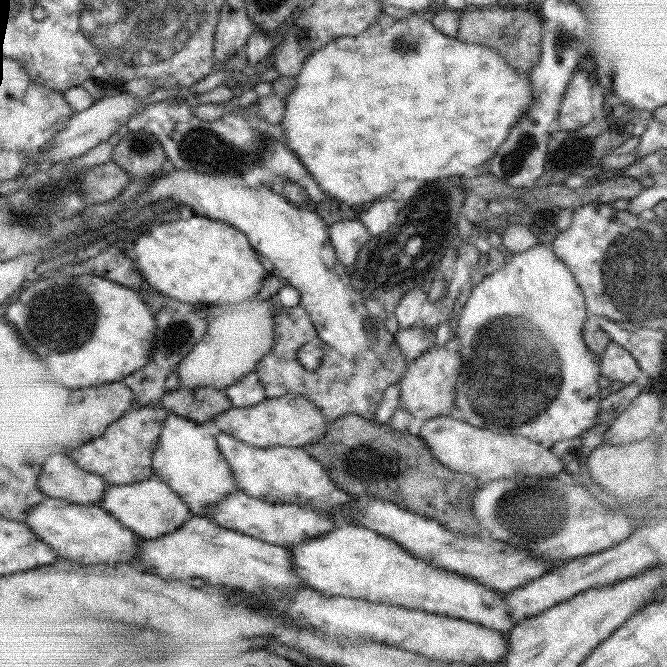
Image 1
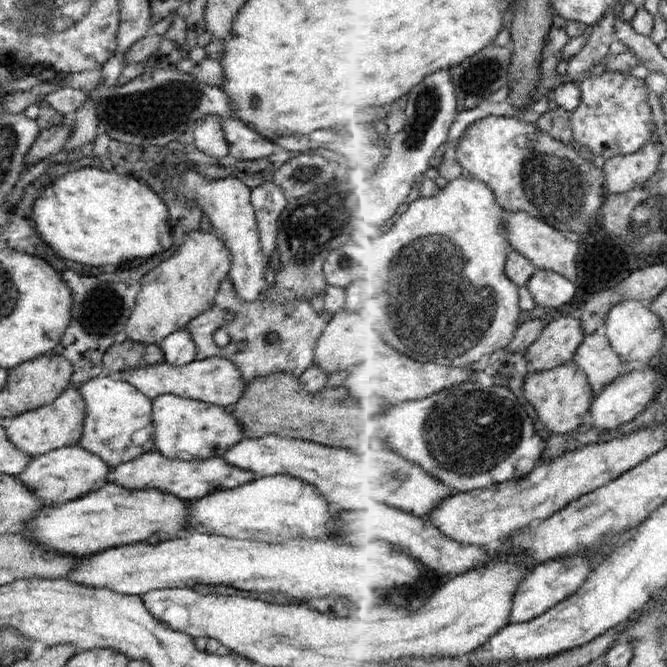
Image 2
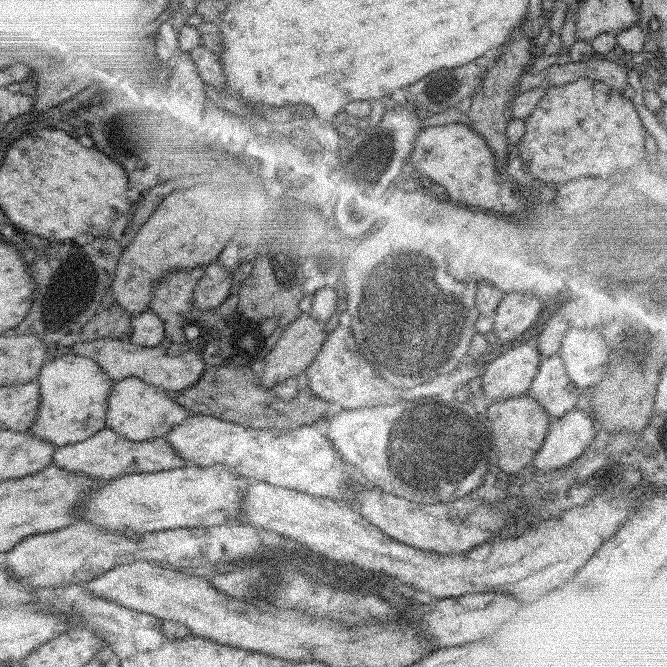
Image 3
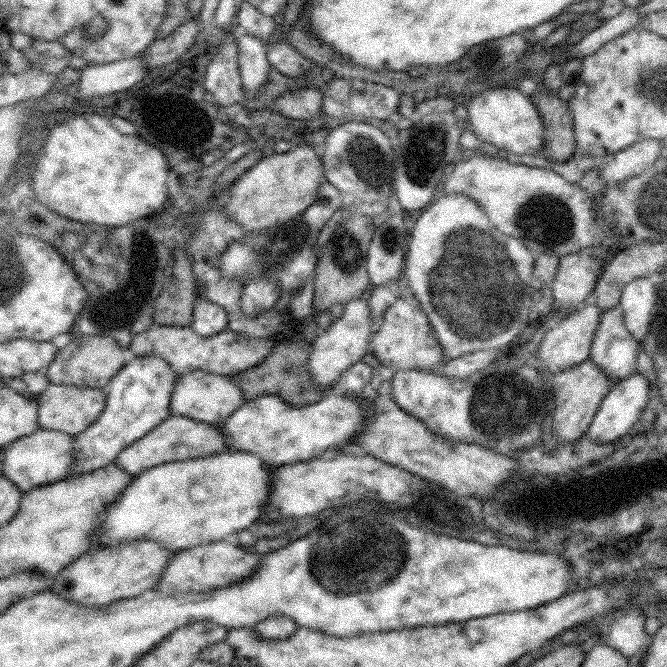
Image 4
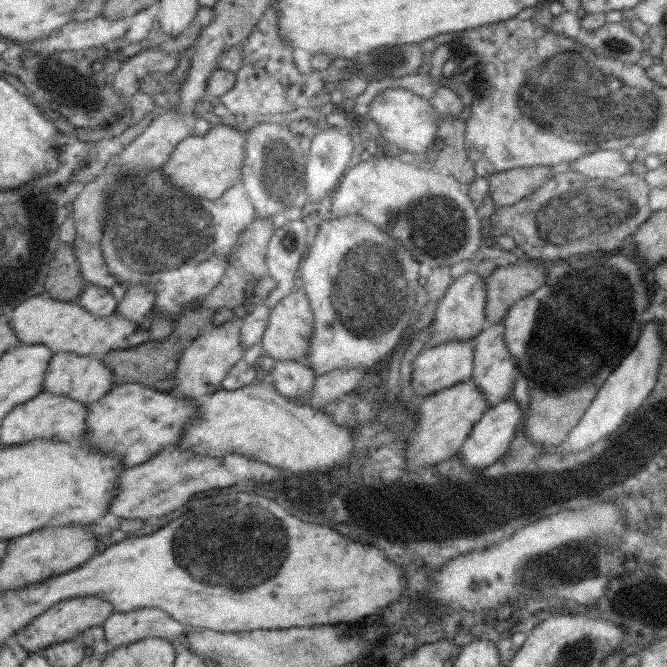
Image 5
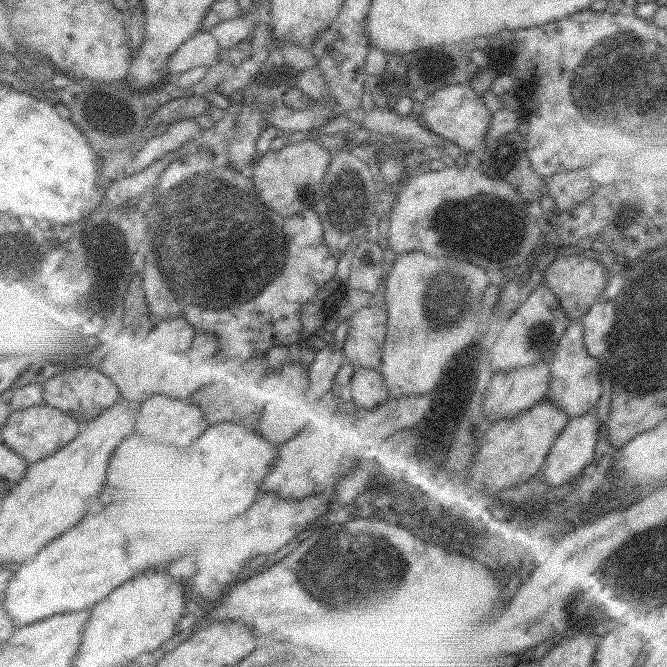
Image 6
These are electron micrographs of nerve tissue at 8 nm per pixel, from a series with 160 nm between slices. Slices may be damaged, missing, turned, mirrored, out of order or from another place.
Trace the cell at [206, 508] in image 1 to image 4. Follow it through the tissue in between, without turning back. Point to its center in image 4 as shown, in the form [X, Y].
[140, 398]

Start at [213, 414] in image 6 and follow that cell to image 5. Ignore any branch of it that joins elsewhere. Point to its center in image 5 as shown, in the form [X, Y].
[155, 365]

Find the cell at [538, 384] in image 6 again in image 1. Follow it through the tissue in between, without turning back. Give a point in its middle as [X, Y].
[643, 418]

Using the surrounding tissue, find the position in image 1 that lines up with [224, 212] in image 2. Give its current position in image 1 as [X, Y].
[297, 255]

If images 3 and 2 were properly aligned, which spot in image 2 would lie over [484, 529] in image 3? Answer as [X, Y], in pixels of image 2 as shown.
[516, 512]

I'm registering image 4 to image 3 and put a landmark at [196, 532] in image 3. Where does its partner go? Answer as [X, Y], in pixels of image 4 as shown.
[288, 513]

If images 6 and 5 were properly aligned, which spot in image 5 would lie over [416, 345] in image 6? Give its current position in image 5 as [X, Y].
[325, 335]

